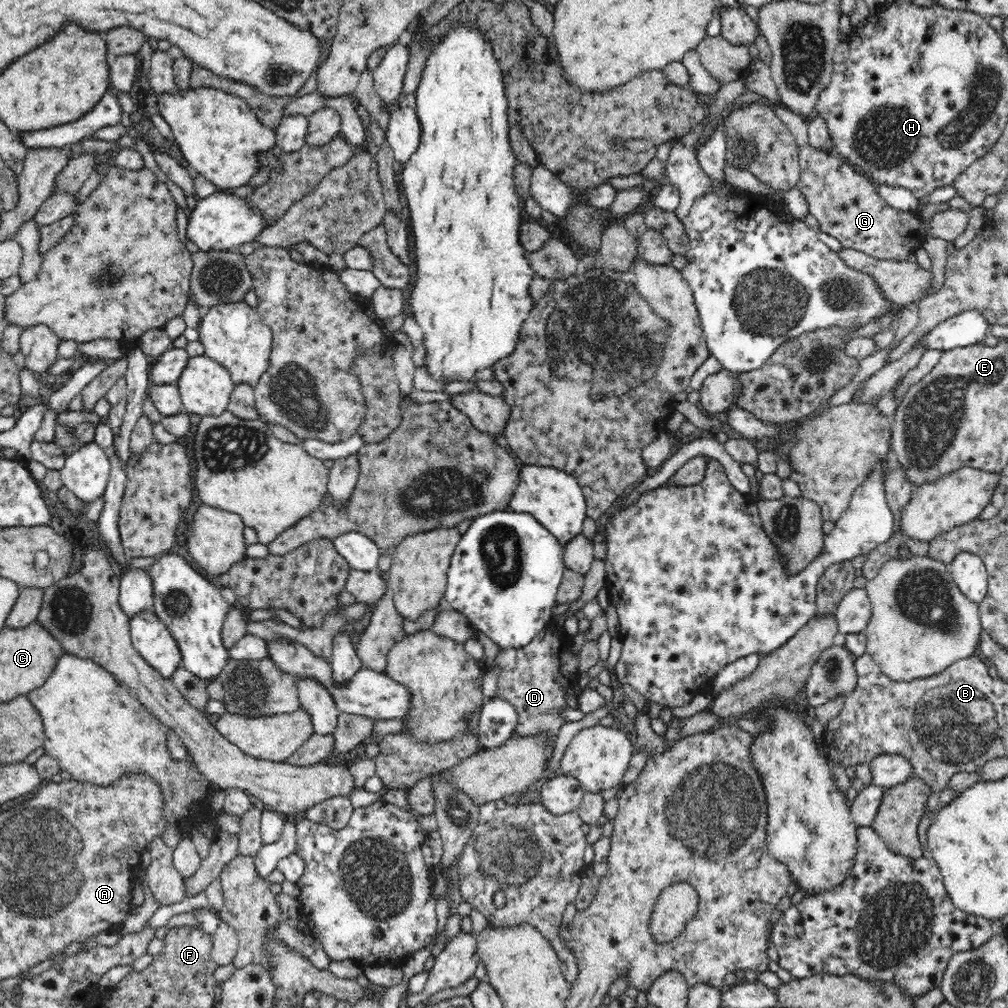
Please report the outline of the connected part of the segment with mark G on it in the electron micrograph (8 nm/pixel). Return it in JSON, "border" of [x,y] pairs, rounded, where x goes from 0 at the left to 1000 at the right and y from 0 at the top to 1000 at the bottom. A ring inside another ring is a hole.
{"border":[[[803,143],[793,147],[792,188],[802,201],[802,212],[812,221],[812,227],[826,234],[835,247],[843,246],[873,258],[907,259],[909,248],[916,246],[920,236],[942,240],[957,229],[961,212],[948,206],[931,209],[923,218],[914,217],[911,209],[885,206],[870,189],[870,183],[837,157]]]}

